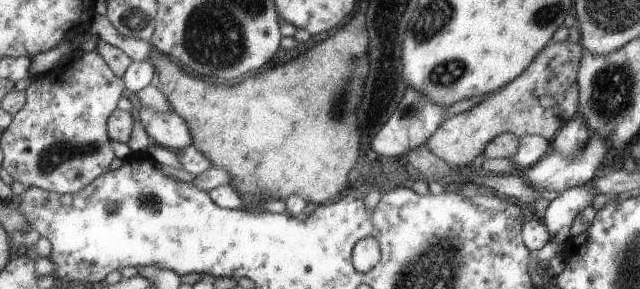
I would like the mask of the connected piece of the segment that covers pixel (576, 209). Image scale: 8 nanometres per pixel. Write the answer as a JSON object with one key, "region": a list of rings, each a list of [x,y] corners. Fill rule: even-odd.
{"region":[[[590,183],[562,191],[555,199],[549,202],[547,209],[539,217],[550,233],[550,241],[564,243],[570,236],[569,229],[574,217],[585,207],[592,205],[591,200],[599,194]]]}

